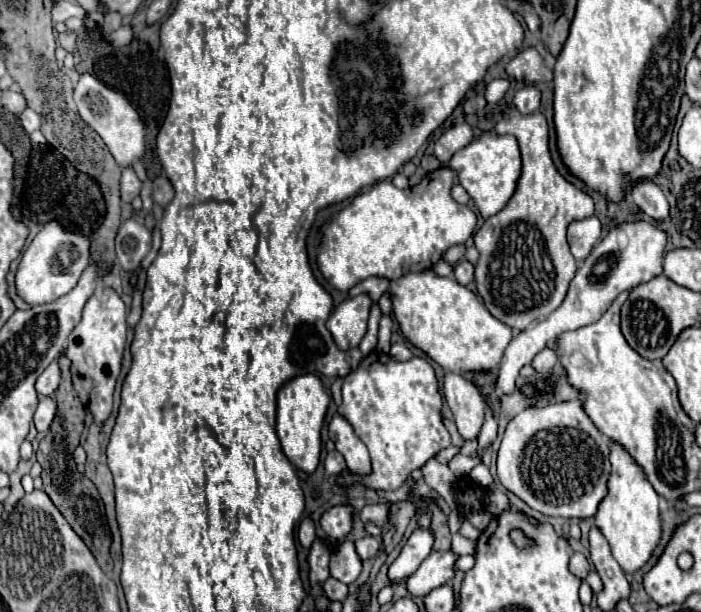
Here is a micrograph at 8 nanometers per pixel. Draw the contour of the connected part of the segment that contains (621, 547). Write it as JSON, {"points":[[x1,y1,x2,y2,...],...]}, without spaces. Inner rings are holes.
{"points":[[610,441,610,477,606,481,608,493,598,505,596,525,608,539,612,555,622,567,624,573,638,571,652,555,654,547,660,541,660,495,648,481,646,471,634,461,634,457,616,441]]}

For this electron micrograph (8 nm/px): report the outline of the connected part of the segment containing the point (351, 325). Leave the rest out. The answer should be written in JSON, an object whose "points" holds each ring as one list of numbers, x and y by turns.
{"points":[[358,295,342,301,334,313,330,315,326,327,334,337,334,343,346,351,358,347,368,331,368,313,370,313,370,297]]}

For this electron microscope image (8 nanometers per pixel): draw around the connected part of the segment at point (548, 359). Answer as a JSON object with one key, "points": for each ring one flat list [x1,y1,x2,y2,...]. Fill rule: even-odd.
{"points":[[544,347,544,349,534,357,532,367,534,367,538,373,548,373,548,371,554,367,556,361,558,361,558,359,556,359,556,351,552,351,550,347]]}

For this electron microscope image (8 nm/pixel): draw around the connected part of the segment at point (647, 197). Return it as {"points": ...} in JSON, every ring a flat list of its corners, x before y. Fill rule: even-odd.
{"points":[[644,179,640,183,634,183,628,189,630,197,634,199,634,203,644,209,644,213,654,219,654,221,664,221,668,217,668,201,662,193,662,189,652,183,650,179]]}

